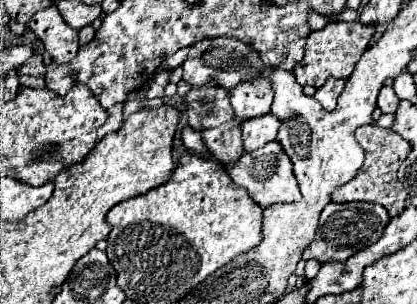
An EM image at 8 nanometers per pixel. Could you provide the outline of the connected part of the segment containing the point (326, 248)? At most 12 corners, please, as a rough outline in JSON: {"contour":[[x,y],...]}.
{"contour":[[328,203],[304,259],[346,261],[382,235],[374,203]]}

